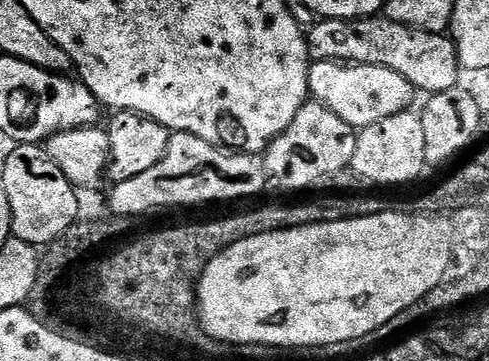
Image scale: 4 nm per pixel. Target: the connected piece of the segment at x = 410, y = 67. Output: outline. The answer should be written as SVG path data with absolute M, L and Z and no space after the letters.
M357 17L355 21L346 19L320 19L317 25L307 30L308 55L312 61L342 61L354 65L381 65L390 67L390 71L398 71L412 84L413 90L424 92L424 95L441 93L457 88L460 82L460 60L455 43L447 32L431 33L414 27L406 27L402 23L394 23L389 17Z

